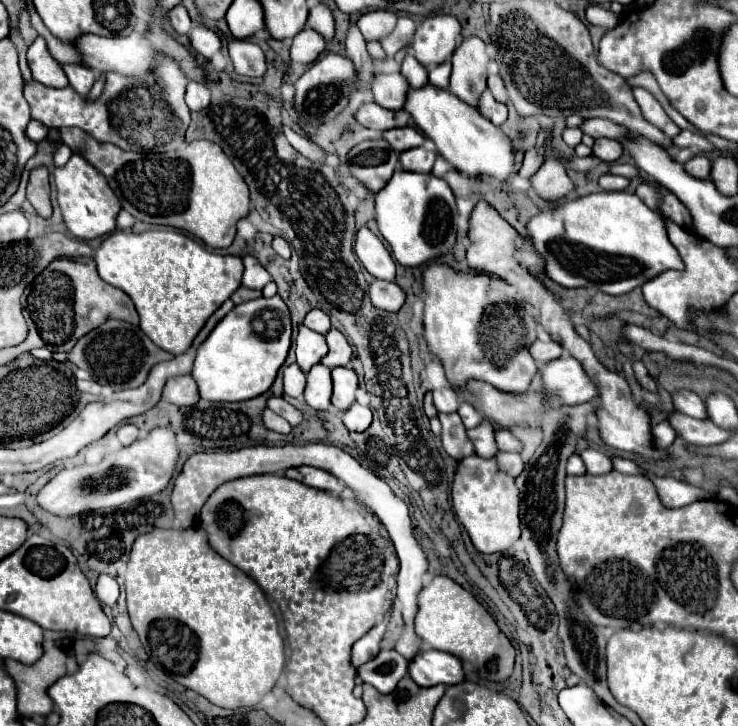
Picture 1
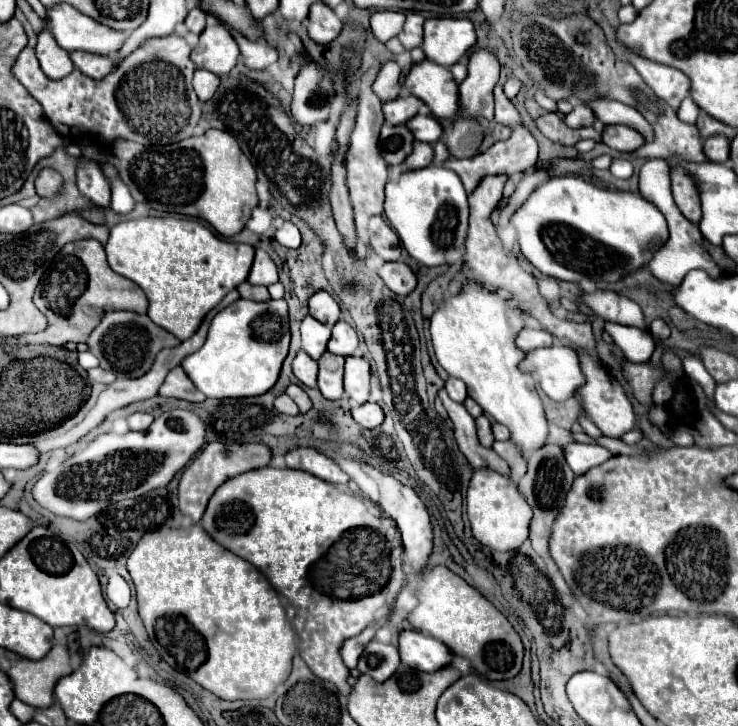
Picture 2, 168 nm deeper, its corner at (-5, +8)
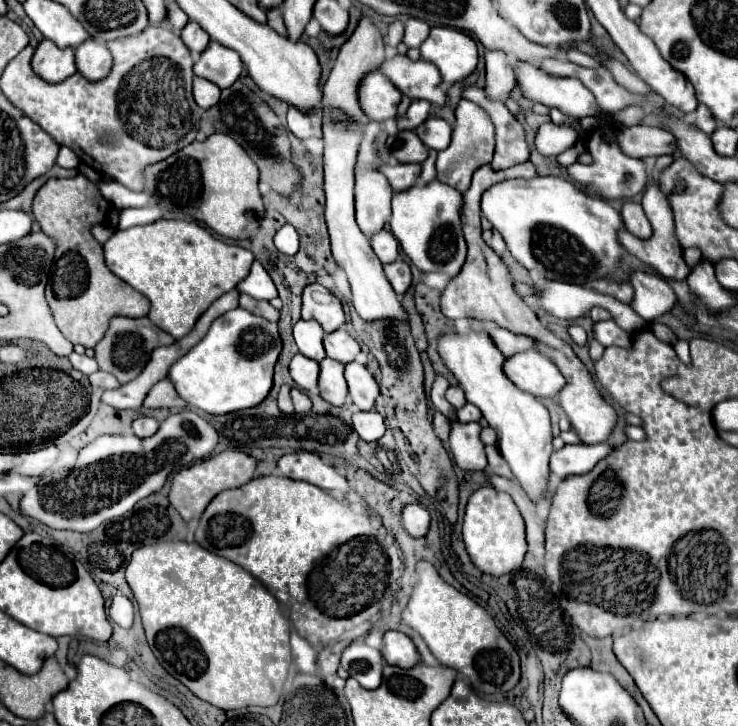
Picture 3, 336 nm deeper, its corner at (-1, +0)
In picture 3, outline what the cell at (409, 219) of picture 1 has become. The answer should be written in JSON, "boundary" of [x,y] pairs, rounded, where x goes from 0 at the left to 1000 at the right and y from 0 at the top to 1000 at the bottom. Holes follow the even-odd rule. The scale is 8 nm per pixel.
{"boundary":[[[596,249],[561,255],[531,271],[531,324],[569,373],[593,373],[610,382],[623,376],[631,360],[631,332],[623,310],[623,271],[626,269],[621,269],[615,258]]]}

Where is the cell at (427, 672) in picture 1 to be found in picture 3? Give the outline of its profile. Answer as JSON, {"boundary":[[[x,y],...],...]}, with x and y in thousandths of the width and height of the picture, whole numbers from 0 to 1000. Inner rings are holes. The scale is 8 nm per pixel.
{"boundary":[[[542,869],[520,872],[515,899],[526,916],[537,916],[545,921],[556,921],[569,913],[569,902],[566,902],[558,880]]]}

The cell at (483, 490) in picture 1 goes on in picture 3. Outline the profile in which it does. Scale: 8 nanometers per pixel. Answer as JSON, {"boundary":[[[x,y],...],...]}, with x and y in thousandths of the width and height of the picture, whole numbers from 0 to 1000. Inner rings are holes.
{"boundary":[[[650,671],[642,676],[631,696],[626,742],[640,775],[659,792],[680,795],[707,781],[713,764],[710,715],[688,679],[678,679],[669,671]]]}

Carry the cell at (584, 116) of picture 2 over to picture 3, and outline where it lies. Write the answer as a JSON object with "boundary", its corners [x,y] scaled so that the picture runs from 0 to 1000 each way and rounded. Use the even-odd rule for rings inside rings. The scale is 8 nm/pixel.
{"boundary":[[[737,169],[729,175],[724,200],[726,208],[737,216],[753,216],[772,205],[780,197],[783,186],[778,178],[764,175],[764,172],[751,172],[751,169]]]}

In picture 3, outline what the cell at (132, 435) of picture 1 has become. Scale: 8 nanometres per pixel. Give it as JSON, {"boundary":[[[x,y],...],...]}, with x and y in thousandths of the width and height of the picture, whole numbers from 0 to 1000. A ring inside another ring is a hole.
{"boundary":[[[190,572],[182,583],[179,583],[179,591],[187,602],[206,602],[211,594],[214,594],[217,583],[209,577],[209,574],[195,574]]]}

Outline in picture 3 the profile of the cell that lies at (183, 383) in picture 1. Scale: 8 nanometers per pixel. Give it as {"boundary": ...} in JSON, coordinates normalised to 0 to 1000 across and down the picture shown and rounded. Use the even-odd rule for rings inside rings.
{"boundary":[[[220,522],[214,525],[203,541],[198,544],[195,550],[195,561],[203,561],[203,563],[220,563],[220,561],[252,561],[249,550],[241,547],[241,541],[236,539],[236,530],[228,525],[228,522]]]}

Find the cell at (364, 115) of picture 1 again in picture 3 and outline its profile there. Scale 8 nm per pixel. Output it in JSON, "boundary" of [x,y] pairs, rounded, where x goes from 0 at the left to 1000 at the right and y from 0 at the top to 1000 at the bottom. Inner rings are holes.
{"boundary":[[[561,136],[558,145],[556,145],[556,150],[553,150],[553,156],[550,156],[547,161],[537,164],[539,178],[564,178],[564,175],[569,175],[569,172],[580,164],[583,147],[585,147],[585,145],[583,145],[580,139]]]}

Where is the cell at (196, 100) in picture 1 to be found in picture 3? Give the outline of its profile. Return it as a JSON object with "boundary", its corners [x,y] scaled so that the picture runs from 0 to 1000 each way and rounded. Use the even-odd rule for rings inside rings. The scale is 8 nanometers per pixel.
{"boundary":[[[263,106],[263,136],[274,150],[285,150],[290,142],[295,142],[298,123],[274,106]]]}

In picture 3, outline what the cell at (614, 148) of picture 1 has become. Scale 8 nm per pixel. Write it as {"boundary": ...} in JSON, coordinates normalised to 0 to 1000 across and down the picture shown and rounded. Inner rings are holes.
{"boundary":[[[862,172],[843,178],[837,186],[840,202],[854,213],[864,219],[875,216],[892,216],[892,213],[913,213],[919,208],[916,189],[908,180],[900,180],[897,175],[883,172]]]}

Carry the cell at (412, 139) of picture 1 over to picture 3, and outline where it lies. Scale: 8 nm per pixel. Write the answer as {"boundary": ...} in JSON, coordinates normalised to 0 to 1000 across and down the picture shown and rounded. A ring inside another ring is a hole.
{"boundary":[[[583,161],[577,169],[572,169],[572,175],[564,178],[564,183],[572,191],[572,197],[577,197],[577,202],[591,205],[591,208],[604,205],[612,191],[610,169],[596,161]]]}

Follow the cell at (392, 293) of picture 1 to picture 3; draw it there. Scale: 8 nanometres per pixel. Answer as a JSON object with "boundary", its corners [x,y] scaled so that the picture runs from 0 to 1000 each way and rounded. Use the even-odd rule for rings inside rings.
{"boundary":[[[534,360],[534,362],[528,362],[528,365],[520,365],[520,373],[523,373],[523,382],[526,382],[526,387],[531,390],[537,406],[545,409],[545,406],[550,404],[550,398],[556,395],[556,390],[558,390],[558,379],[556,379],[553,362],[547,362],[547,360]]]}

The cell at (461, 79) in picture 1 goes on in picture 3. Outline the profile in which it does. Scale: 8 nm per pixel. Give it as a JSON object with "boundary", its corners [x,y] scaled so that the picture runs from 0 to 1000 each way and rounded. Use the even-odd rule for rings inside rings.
{"boundary":[[[623,139],[621,150],[618,150],[618,178],[612,183],[612,197],[607,205],[593,211],[591,219],[591,233],[593,233],[593,249],[621,260],[623,266],[634,263],[637,258],[637,247],[640,238],[664,225],[667,222],[667,211],[669,211],[669,172],[664,169],[664,161],[659,158],[659,153],[653,153],[648,145],[642,145],[640,139]]]}

